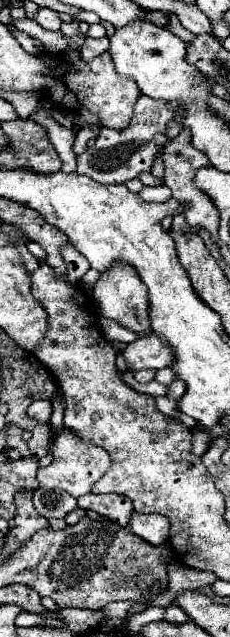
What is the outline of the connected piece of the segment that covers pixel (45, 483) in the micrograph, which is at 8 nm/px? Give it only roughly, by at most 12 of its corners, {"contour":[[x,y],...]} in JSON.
{"contour":[[63,429],[53,463],[37,471],[43,489],[89,493],[107,473],[105,449]]}

